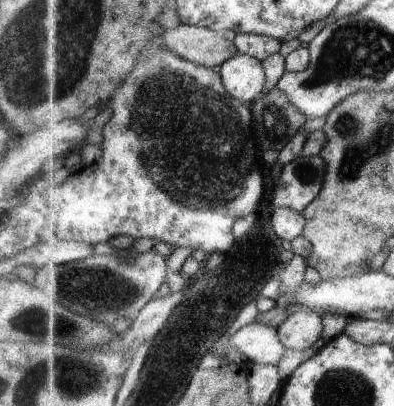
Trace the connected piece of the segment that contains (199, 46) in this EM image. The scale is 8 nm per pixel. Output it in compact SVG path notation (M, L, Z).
M184 23L168 29L161 42L164 48L182 59L215 69L239 54L239 49L232 41L224 39L222 33Z

